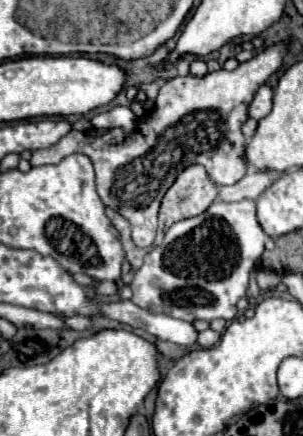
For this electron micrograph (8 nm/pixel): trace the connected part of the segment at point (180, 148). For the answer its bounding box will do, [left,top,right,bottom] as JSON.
[29,44,287,248]

